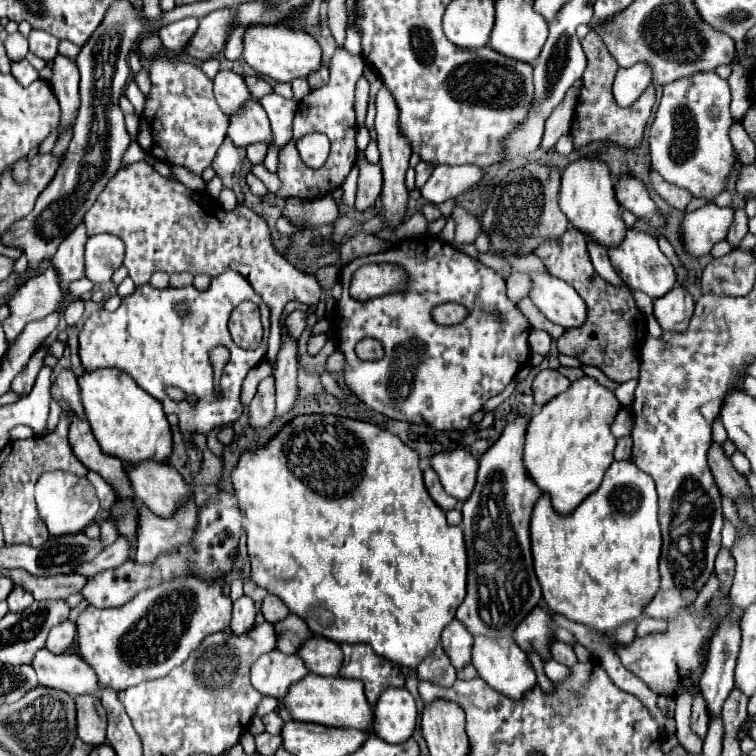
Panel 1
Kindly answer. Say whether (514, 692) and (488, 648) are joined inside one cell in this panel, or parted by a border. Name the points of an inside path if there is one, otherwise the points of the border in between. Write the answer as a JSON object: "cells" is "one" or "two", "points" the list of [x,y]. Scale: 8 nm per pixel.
{"cells":"one","points":[[504,685],[501,669]]}

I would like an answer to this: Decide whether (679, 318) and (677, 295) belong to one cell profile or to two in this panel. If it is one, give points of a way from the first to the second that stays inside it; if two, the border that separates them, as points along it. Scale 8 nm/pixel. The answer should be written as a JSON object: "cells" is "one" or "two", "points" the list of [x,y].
{"cells":"one","points":[[679,307]]}

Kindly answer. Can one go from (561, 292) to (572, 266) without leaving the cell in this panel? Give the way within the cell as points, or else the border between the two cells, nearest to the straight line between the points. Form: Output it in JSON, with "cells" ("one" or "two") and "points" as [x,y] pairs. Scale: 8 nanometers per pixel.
{"cells":"two","points":[[548,272],[553,277],[562,279],[569,283],[569,285],[572,285],[579,294],[579,297],[585,301],[587,320],[582,326]]}

